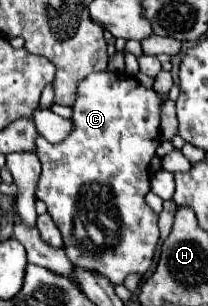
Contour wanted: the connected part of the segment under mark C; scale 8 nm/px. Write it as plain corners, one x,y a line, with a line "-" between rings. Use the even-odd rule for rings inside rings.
93,73
77,87
77,99
71,105
71,133
61,143
49,143
43,135
35,139
35,153
43,167
37,185
37,199
45,201
49,215
57,223
71,263
91,271
101,271
115,285
123,283
131,273
145,275
159,243
159,215
145,203
145,195
151,191
149,163
161,143
159,103
161,97
153,89
145,89
127,73

